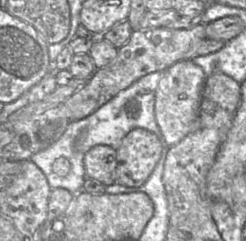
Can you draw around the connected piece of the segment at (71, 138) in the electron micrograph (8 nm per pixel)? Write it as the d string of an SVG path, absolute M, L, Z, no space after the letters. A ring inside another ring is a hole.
M157 71L141 77L91 115L77 121L70 121L57 141L31 156L30 160L44 173L51 189L63 188L74 195L83 191L86 177L83 159L86 152L96 145L106 145L116 149L125 135L134 128L145 129L163 139L154 113L155 91L162 72ZM61 157L69 160L71 165L69 173L64 177L58 176L52 169L53 162Z

